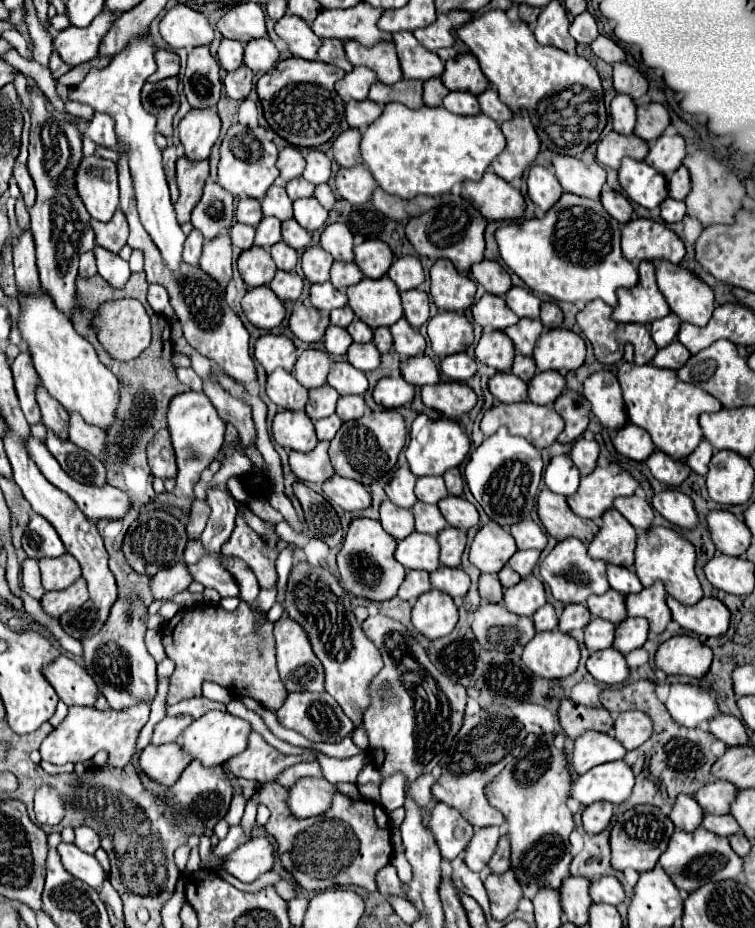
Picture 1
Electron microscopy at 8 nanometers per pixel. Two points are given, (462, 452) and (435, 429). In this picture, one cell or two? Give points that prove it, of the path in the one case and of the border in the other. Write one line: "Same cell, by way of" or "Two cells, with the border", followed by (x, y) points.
Same cell, by way of (450, 429)

